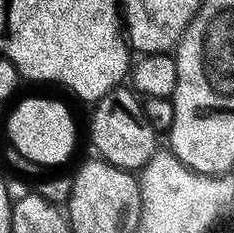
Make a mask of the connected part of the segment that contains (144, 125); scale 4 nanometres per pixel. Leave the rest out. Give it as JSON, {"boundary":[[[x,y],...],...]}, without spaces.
{"boundary":[[[120,86],[106,92],[100,100],[94,101],[92,108],[95,109],[91,112],[91,144],[99,151],[96,152],[98,159],[105,160],[118,168],[124,168],[126,172],[138,173],[155,156],[161,140],[160,133],[155,131],[145,114],[143,100],[130,87]]]}

